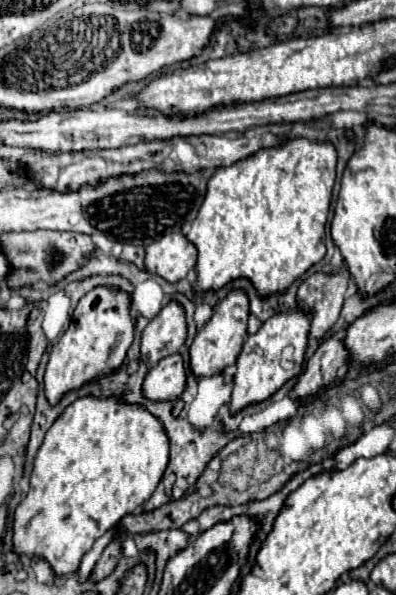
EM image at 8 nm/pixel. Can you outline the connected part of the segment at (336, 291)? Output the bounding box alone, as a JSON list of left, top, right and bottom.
[297,269,349,339]

